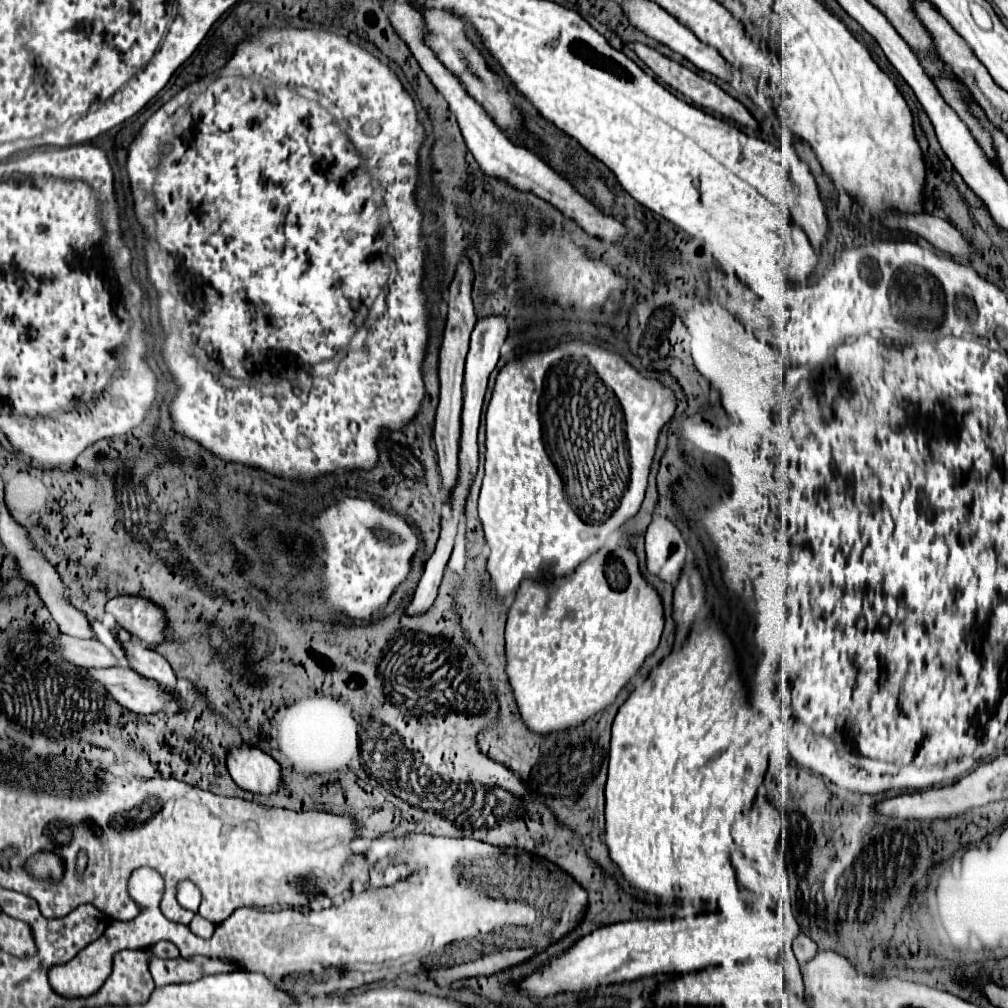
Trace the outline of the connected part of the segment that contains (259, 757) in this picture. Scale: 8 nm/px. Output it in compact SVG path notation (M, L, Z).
M231 749L227 759L229 773L241 789L253 795L271 795L281 791L281 767L277 761L273 761L271 755L263 753L261 749Z

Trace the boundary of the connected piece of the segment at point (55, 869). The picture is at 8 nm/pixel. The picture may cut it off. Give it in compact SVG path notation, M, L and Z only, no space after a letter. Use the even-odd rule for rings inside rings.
M39 853L37 857L33 857L33 861L27 863L29 871L35 879L51 879L51 881L59 881L63 877L63 865L61 859L53 853Z

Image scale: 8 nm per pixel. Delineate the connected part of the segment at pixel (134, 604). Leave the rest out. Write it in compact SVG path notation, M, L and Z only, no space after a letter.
M127 595L115 597L107 605L107 611L115 617L117 625L133 637L139 637L149 645L157 645L163 639L165 615L147 599Z

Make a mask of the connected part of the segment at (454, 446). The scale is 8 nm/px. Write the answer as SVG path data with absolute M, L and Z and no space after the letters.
M467 259L461 261L457 267L457 275L451 283L451 297L449 297L449 317L447 317L447 327L445 327L445 339L439 351L439 379L441 379L441 395L439 395L439 407L437 407L437 417L435 417L435 445L437 445L437 459L439 459L439 471L441 471L441 481L447 487L447 491L453 489L457 481L457 451L459 451L459 417L461 417L461 403L463 403L463 365L465 365L465 355L469 351L469 333L473 331L477 319L473 311L473 301L471 301L471 281L473 281L473 269Z

